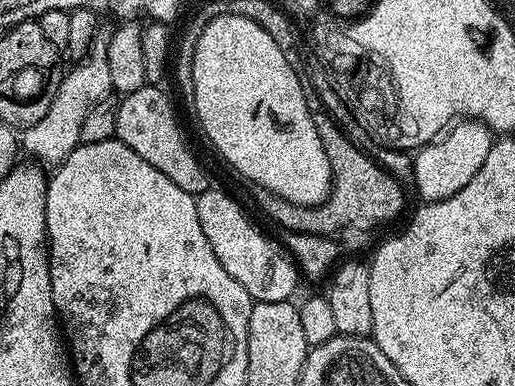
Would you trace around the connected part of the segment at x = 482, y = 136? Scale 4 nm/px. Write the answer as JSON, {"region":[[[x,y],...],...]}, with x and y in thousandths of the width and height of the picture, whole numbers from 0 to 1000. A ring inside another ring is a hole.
{"region":[[[899,306],[878,319],[874,332],[837,370],[819,376],[802,404],[806,417],[804,495],[814,497],[816,521],[862,518],[887,503],[887,492],[911,482],[918,451],[926,451],[926,440],[942,430],[942,409],[950,409],[955,370],[957,345],[938,313]]]}

